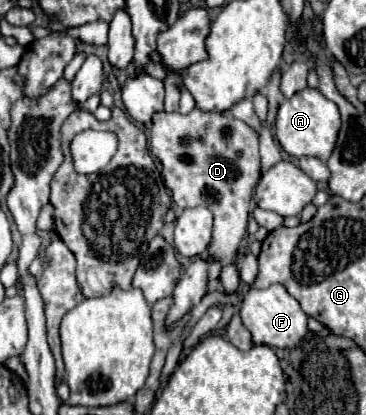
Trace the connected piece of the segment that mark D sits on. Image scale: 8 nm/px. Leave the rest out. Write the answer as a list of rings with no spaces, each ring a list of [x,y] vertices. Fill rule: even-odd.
[[[198,108],[190,114],[156,112],[152,116],[148,148],[162,164],[160,174],[172,200],[180,208],[206,206],[214,214],[214,232],[208,246],[210,258],[222,266],[234,264],[246,236],[254,188],[260,180],[258,132],[232,114],[202,112]]]

